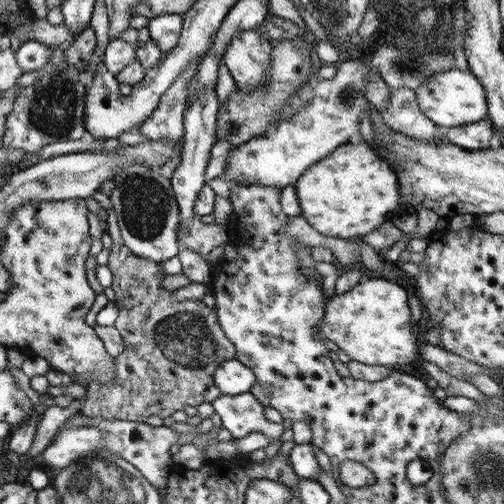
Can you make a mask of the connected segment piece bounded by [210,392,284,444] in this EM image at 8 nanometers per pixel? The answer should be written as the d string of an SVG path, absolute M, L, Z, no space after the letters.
M249 392L233 396L220 394L210 404L219 416L221 427L235 440L251 432L259 432L267 436L269 444L272 444L284 431L281 424L265 419L263 407Z

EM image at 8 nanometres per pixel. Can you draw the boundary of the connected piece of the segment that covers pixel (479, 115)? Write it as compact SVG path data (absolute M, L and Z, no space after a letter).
M453 68L445 72L437 72L420 84L414 93L420 111L433 124L444 130L464 124L473 124L488 116L483 87L475 76L467 71Z

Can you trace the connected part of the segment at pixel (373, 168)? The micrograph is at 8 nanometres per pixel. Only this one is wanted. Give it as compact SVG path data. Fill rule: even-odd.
M367 143L339 145L335 152L307 168L295 182L300 215L323 236L355 238L373 232L398 208L399 190L393 170Z

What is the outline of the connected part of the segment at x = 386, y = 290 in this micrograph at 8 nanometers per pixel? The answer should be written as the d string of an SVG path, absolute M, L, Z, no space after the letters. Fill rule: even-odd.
M375 275L373 278L364 277L343 294L333 294L326 301L324 315L320 320L318 330L323 338L334 342L339 350L354 360L366 365L397 368L399 364L418 363L420 360L417 346L418 333L416 327L409 323L409 306L406 301L407 288L397 282L392 282Z

